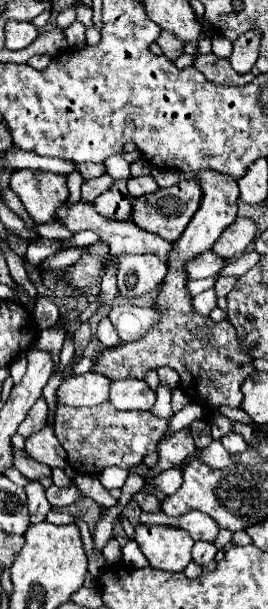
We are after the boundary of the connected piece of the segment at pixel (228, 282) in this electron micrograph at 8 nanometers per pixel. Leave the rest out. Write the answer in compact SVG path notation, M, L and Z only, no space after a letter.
M221 276L221 278L217 280L217 284L215 284L217 296L219 296L219 298L221 298L221 296L227 296L227 294L233 290L235 282L237 282L237 276Z

